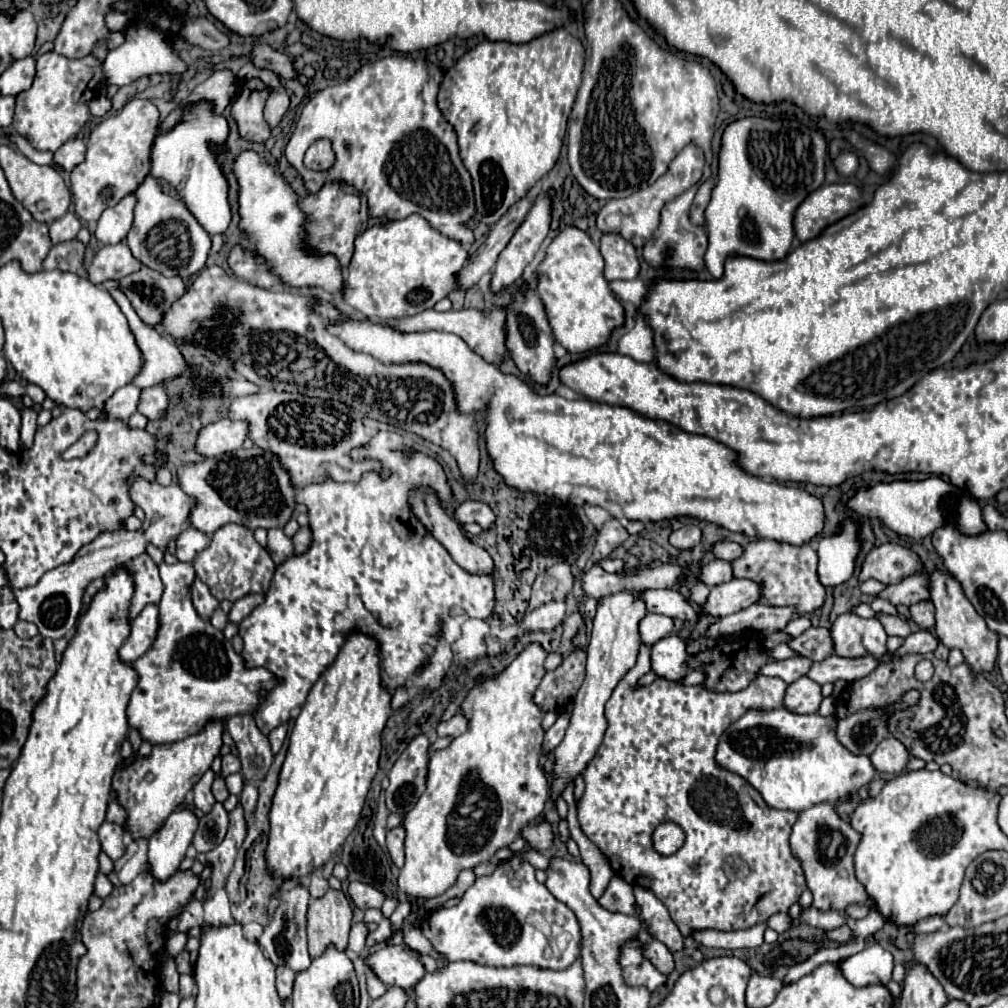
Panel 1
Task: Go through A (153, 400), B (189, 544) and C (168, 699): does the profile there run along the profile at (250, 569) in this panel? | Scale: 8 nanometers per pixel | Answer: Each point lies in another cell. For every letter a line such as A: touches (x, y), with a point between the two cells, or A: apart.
A: apart
B: touches (201, 550)
C: touches (194, 569)

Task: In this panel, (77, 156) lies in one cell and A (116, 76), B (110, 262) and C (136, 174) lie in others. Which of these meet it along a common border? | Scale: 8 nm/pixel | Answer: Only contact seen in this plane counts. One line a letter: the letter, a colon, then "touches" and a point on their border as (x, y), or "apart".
A: apart
B: apart
C: touches (84, 155)

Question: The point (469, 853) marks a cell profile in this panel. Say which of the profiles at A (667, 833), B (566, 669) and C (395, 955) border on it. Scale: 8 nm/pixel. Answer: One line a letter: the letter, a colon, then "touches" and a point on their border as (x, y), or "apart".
A: apart
B: touches (534, 691)
C: apart

